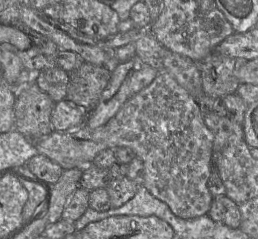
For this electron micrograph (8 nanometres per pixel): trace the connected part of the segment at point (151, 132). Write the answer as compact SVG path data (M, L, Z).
M159 71L150 85L124 103L117 114L99 128L82 125L69 131L52 131L34 142L38 153L59 164L63 170L85 167L91 164L98 153L105 149L129 147L144 164L144 186L154 197L168 205L171 212L182 219L208 215L213 196L208 181L214 166L214 136L204 122L203 113L192 97L166 71Z

